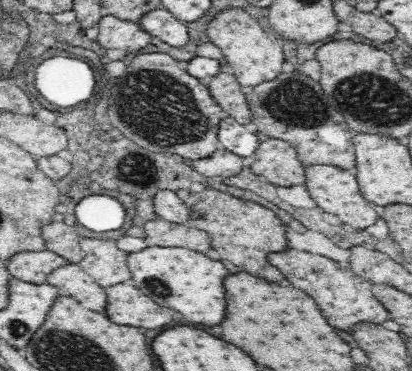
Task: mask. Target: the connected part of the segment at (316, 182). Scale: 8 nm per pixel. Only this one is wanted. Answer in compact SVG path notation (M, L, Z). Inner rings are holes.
M312 165L305 168L307 190L318 207L322 208L330 214L335 214L345 225L345 227L353 230L362 230L370 224L374 224L380 216L374 210L374 204L368 202L358 188L356 176L346 172L344 168L336 168L336 166Z

